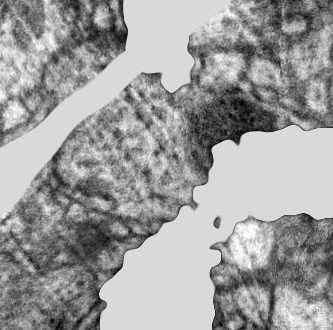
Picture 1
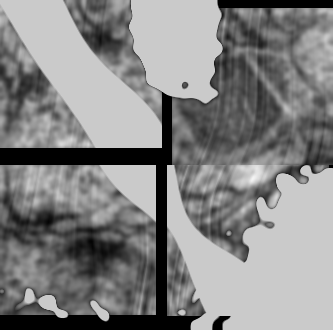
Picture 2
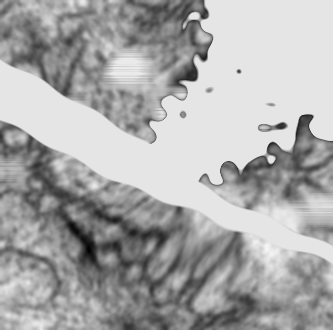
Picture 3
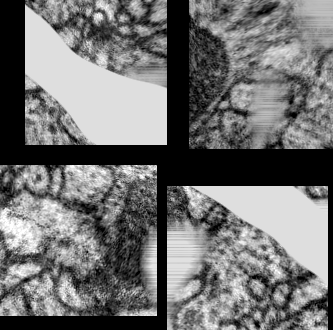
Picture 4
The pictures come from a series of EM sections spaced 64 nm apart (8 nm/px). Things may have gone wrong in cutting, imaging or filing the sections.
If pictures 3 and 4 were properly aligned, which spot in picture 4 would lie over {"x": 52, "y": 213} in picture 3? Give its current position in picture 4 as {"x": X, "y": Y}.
{"x": 70, "y": 16}

